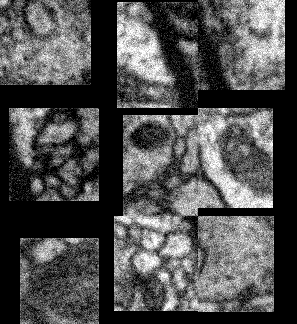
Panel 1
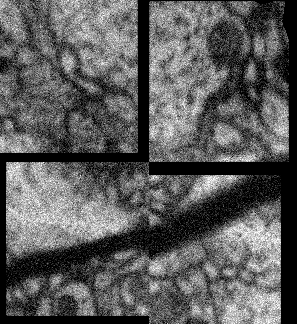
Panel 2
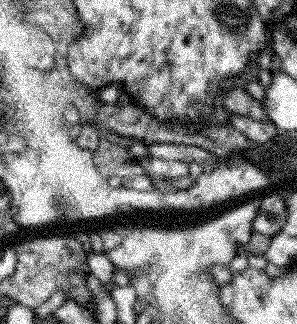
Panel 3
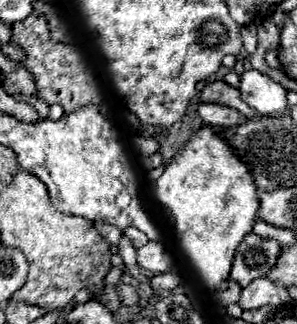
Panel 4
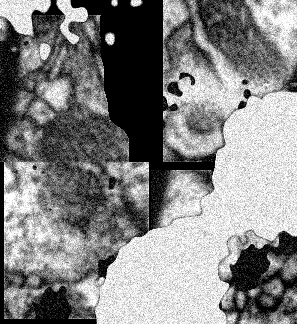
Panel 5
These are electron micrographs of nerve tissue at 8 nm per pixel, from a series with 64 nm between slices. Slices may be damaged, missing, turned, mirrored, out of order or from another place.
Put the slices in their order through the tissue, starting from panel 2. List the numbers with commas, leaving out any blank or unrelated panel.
2, 4, 3, 1, 5

